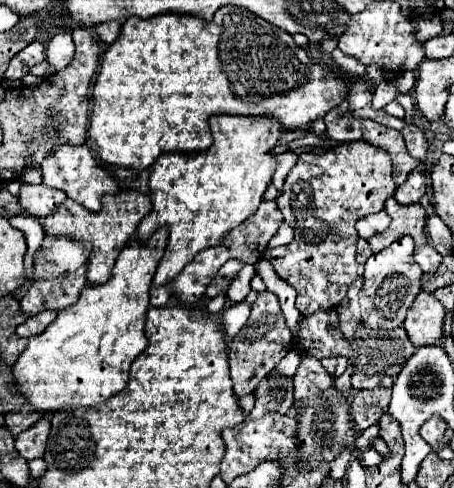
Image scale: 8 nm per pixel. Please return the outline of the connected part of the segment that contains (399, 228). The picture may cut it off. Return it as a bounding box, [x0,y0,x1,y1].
[368,197,428,253]

